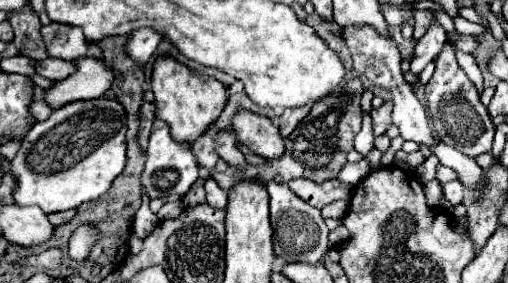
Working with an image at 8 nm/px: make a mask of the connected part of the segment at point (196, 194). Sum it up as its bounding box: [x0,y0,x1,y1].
[183,177,206,207]

